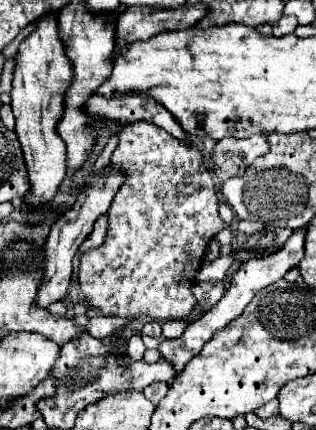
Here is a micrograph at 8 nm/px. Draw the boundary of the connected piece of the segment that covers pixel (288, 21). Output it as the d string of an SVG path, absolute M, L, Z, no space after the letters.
M281 16L281 20L273 24L273 34L275 34L275 36L289 34L289 32L293 32L293 30L297 28L297 24L299 24L299 22L297 22L295 16Z

